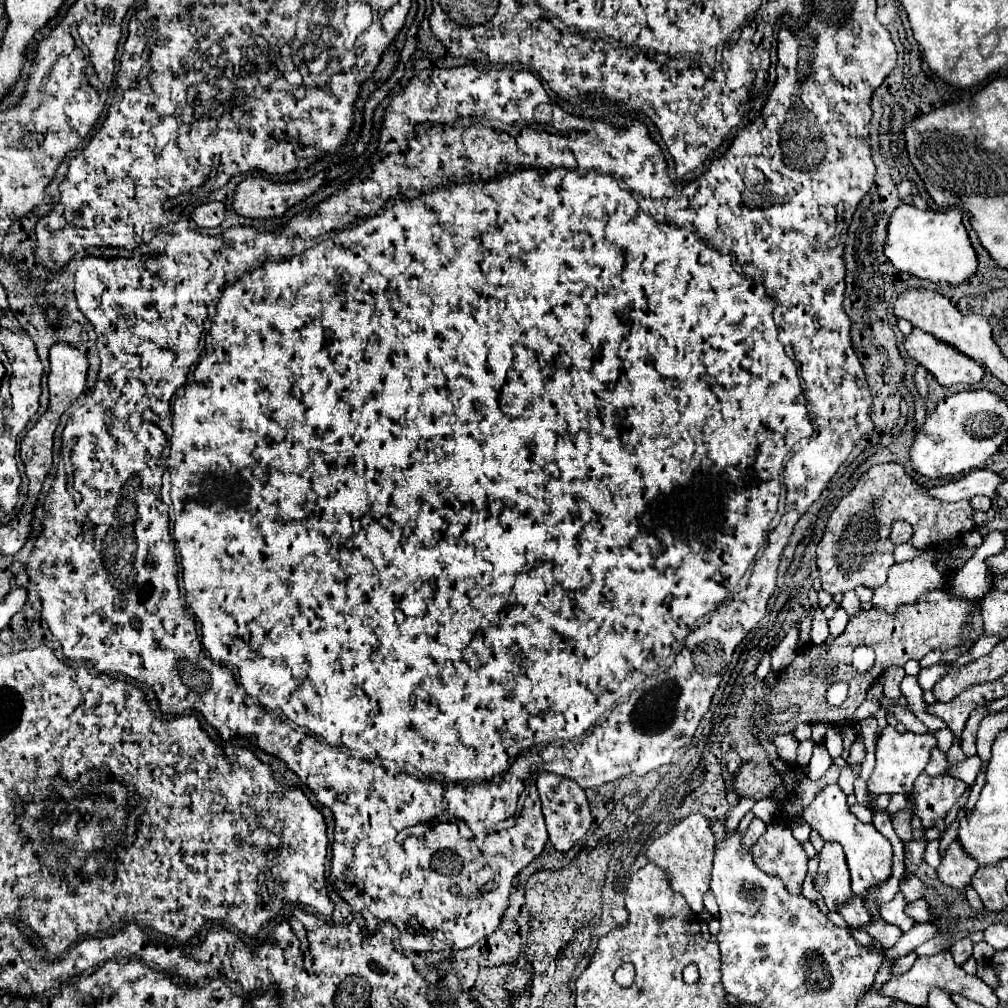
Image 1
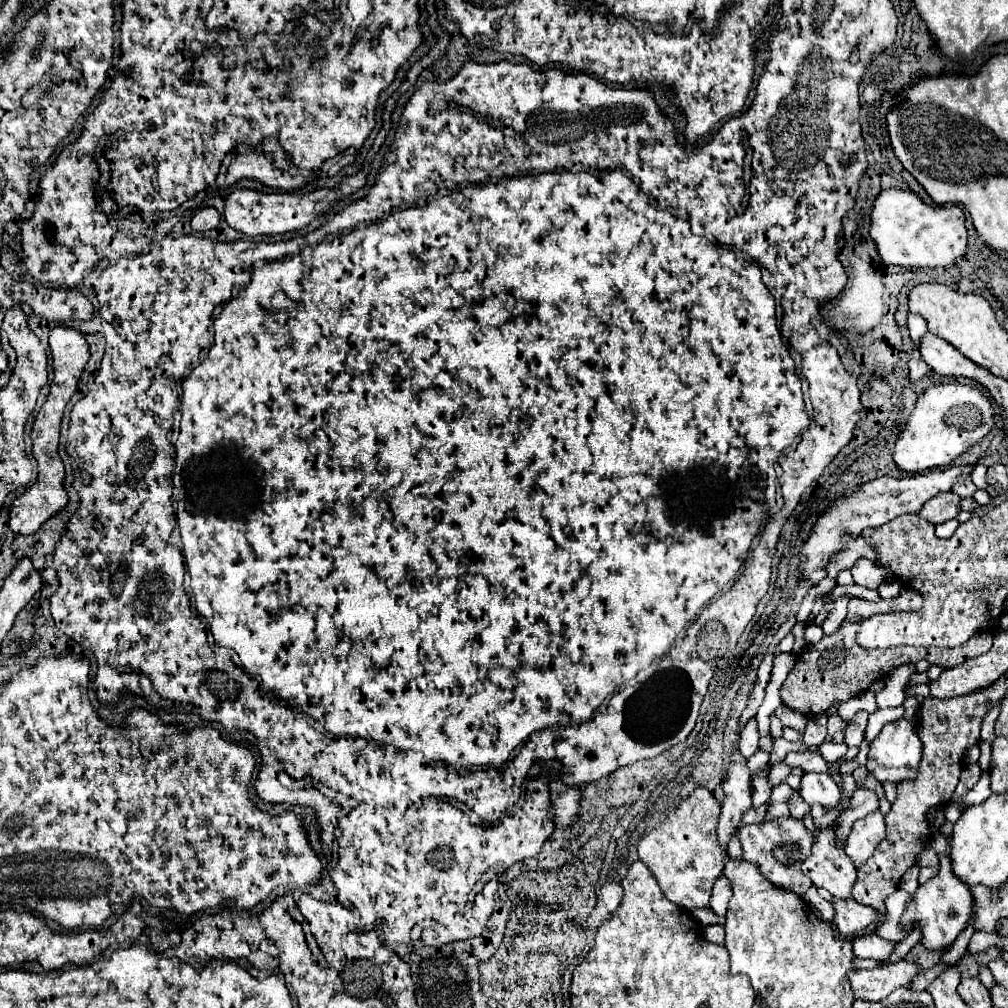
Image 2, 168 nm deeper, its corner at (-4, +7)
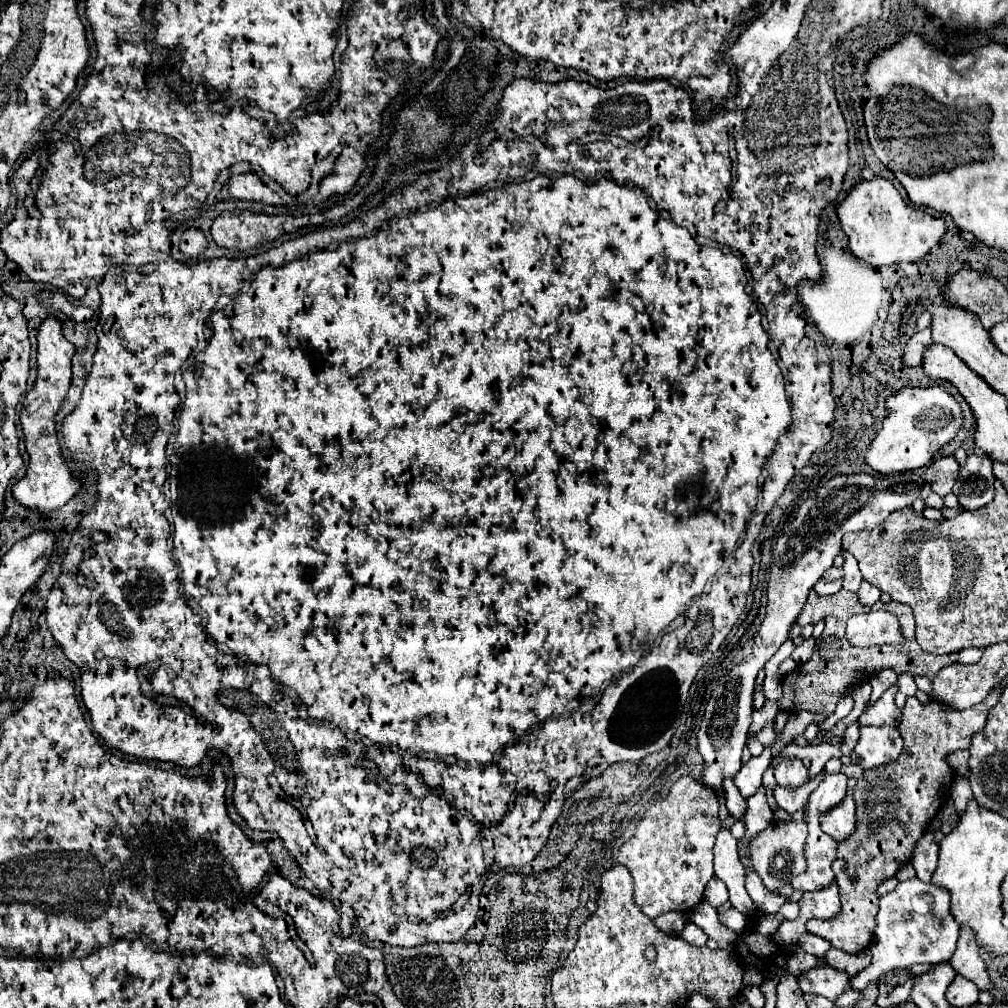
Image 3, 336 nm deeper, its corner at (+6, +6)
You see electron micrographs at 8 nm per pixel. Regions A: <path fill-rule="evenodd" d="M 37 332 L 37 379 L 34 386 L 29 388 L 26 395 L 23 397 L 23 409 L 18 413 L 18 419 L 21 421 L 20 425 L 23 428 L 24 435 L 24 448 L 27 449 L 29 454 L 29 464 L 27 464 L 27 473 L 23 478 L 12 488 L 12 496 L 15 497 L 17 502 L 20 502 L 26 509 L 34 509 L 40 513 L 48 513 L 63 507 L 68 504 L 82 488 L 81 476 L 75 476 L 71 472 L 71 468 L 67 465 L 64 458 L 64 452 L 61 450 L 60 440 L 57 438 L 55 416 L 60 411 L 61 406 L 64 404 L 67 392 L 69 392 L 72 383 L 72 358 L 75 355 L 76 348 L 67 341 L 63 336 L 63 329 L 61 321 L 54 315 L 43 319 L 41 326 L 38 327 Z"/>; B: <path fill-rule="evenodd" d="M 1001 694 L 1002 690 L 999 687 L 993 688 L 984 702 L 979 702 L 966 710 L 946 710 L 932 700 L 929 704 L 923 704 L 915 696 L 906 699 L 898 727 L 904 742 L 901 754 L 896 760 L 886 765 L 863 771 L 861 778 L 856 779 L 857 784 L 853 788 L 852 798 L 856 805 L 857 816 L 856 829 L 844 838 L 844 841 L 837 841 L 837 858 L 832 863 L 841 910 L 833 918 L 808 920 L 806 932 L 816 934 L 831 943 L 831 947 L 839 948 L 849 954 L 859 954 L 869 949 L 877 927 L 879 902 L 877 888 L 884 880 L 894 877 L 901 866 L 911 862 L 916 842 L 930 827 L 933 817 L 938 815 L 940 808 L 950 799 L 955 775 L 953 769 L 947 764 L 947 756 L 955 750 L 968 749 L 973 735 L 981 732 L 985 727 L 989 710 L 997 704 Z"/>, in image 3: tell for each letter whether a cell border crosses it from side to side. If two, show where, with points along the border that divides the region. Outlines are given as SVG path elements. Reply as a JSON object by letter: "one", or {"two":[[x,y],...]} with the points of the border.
{"A":"one","B":"one"}

